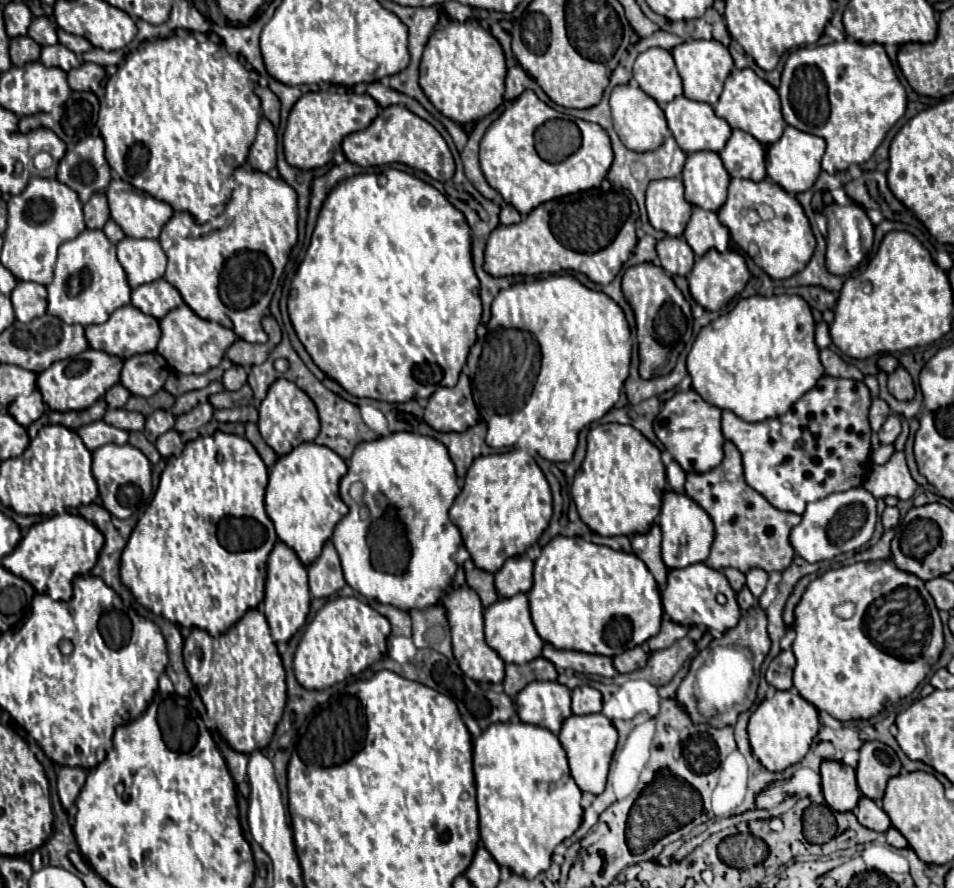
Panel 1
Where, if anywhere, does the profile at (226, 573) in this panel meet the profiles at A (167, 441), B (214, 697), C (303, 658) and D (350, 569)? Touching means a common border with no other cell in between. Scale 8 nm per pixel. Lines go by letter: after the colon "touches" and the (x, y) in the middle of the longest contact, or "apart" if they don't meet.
A: touches (177, 455)
B: touches (228, 628)
C: apart
D: apart

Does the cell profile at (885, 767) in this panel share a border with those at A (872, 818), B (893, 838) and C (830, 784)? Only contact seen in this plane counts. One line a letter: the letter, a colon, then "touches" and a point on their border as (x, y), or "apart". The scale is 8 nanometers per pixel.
A: touches (870, 798)
B: apart
C: touches (856, 782)

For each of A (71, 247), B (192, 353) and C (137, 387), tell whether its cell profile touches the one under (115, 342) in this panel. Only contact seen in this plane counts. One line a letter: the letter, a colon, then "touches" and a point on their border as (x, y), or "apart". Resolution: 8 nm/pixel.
A: touches (118, 308)
B: touches (160, 336)
C: touches (139, 353)

